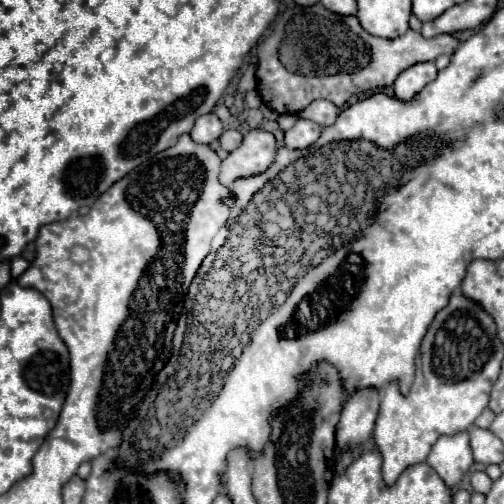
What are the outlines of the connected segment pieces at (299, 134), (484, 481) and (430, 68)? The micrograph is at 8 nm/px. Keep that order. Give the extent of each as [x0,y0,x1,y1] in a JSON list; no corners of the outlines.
[[284,118,322,150],[470,472,492,494],[394,62,438,100]]

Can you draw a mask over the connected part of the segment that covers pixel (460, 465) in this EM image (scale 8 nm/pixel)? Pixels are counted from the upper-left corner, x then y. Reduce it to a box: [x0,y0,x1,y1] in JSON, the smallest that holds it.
[426,434,472,488]

